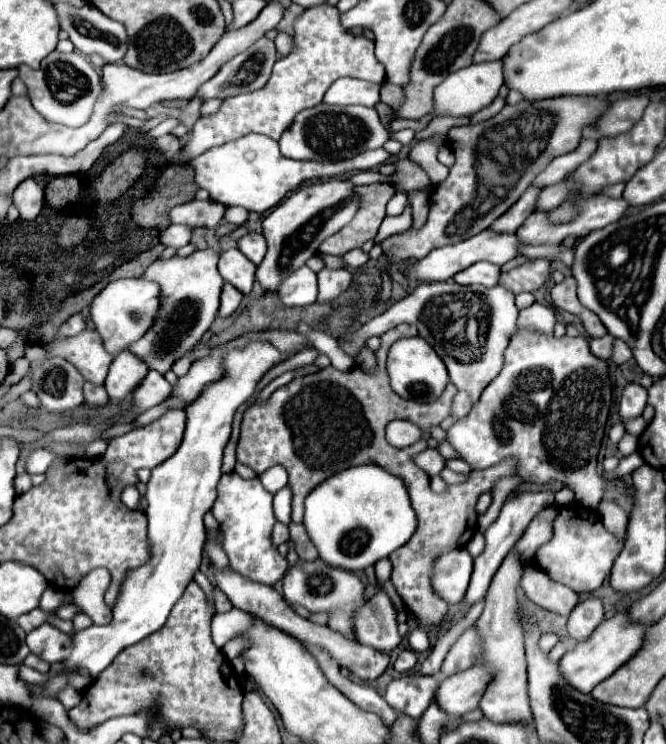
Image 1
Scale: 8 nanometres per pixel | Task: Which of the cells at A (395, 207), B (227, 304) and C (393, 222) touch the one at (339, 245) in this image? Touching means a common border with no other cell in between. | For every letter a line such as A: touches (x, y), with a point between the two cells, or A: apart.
A: touches (388, 201)
B: apart
C: touches (379, 226)

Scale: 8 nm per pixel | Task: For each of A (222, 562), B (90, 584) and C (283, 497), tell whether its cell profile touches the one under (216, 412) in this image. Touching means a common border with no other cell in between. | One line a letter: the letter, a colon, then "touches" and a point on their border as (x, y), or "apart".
A: touches (203, 547)
B: touches (107, 622)
C: apart

